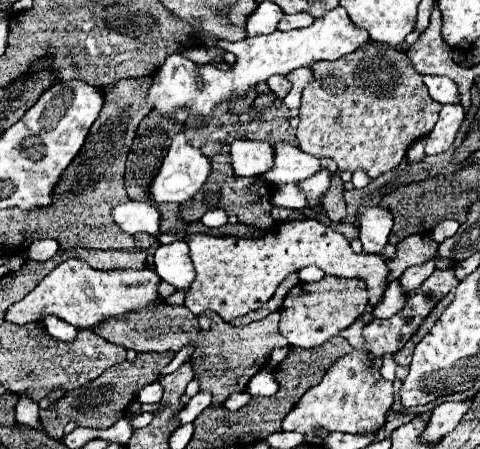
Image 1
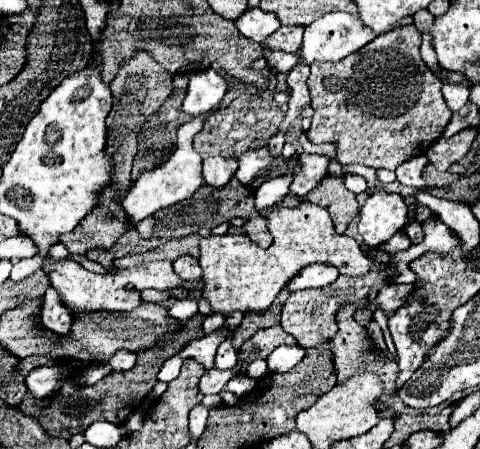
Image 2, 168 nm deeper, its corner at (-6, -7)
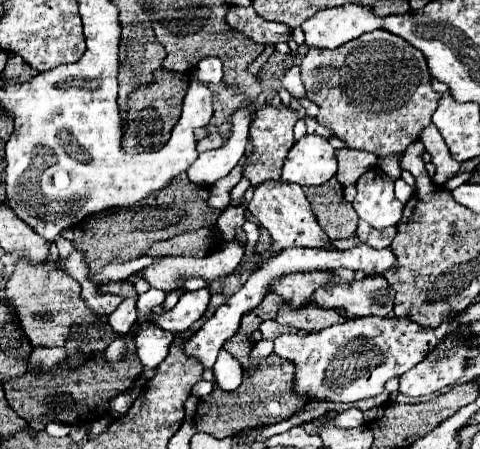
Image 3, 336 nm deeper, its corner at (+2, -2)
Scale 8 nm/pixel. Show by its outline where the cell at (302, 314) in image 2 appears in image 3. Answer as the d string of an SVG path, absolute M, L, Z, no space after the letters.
M298 272L298 274L286 274L274 280L268 288L268 292L278 294L286 302L292 302L292 306L304 306L310 302L316 288L324 286L324 282L330 282L328 272Z

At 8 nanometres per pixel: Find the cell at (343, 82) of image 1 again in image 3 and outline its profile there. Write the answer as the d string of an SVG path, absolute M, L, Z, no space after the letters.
M376 30L336 50L312 46L300 62L300 74L308 98L320 106L318 122L328 126L348 148L376 154L380 168L398 180L396 154L420 138L440 100L440 94L432 90L432 78L420 50L386 30Z

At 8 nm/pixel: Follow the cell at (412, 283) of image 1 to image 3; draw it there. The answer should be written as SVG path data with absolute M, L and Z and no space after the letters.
M366 276L352 284L326 284L312 294L312 304L326 310L344 310L348 318L390 316L394 288L384 276Z

